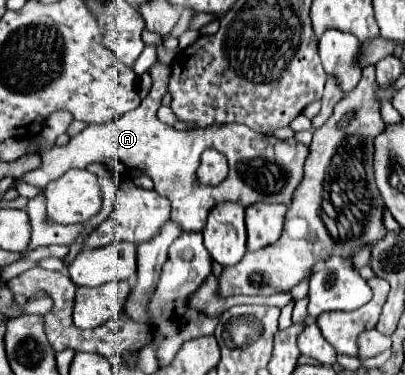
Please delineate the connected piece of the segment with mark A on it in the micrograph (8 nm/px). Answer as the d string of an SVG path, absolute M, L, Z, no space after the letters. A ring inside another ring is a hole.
M155 62L149 68L149 74L153 78L151 92L147 94L147 98L141 100L135 110L123 114L121 118L109 124L87 124L87 128L73 136L67 146L55 144L45 148L45 138L41 134L35 136L33 142L37 146L37 152L43 152L43 166L33 172L27 172L21 178L37 188L45 188L51 180L57 180L71 168L85 168L93 162L107 166L123 164L123 178L137 178L143 172L155 182L155 190L161 196L169 198L169 202L173 204L171 218L175 224L181 226L183 232L201 232L207 222L209 208L217 202L233 200L241 202L243 206L255 202L291 202L293 190L303 180L303 162L309 152L305 144L297 142L295 138L291 138L289 142L279 140L275 136L265 136L235 122L213 124L193 132L175 130L173 126L167 126L157 118L161 98L169 92L167 86L171 68L169 64ZM207 148L221 152L229 162L229 174L217 186L209 186L195 180L201 154Z

